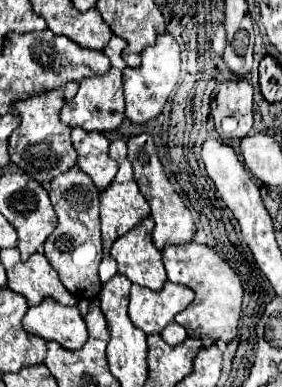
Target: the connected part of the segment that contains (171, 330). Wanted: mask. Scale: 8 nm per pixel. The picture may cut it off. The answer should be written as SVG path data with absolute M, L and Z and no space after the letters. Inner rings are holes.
M169 322L169 324L165 326L165 330L161 332L161 338L163 338L167 344L179 344L179 342L183 342L183 340L187 338L187 332L185 332L185 328L179 326L177 322Z

